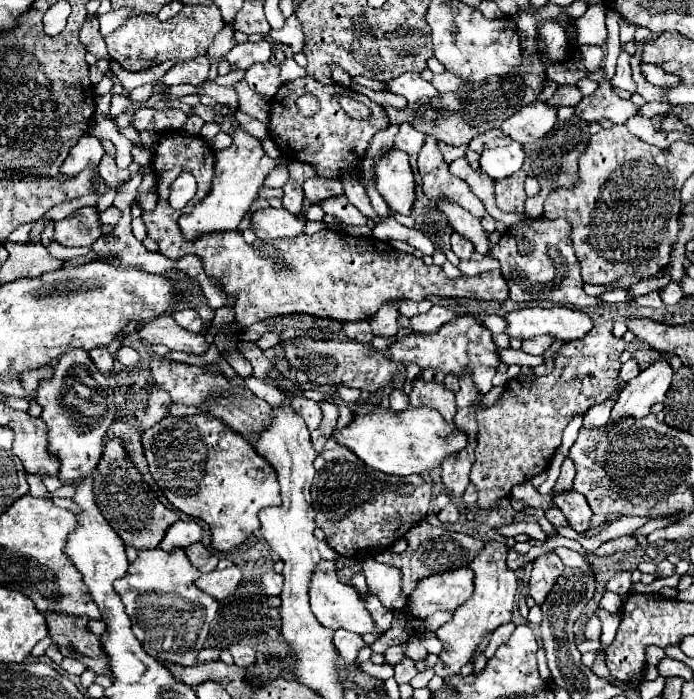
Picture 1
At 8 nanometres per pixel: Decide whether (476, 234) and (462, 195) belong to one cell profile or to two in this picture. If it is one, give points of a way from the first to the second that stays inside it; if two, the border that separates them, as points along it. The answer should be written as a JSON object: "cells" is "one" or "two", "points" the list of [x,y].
{"cells":"two","points":[[434,203],[443,198],[455,201],[475,218],[478,218],[478,221],[482,224],[482,229],[489,235]]}

